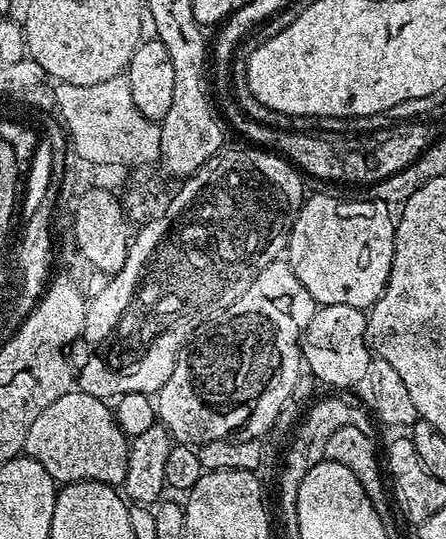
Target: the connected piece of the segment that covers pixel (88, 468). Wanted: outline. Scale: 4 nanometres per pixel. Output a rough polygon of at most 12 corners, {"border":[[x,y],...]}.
{"border":[[79,390],[50,402],[24,452],[57,485],[123,485],[130,440]]}

